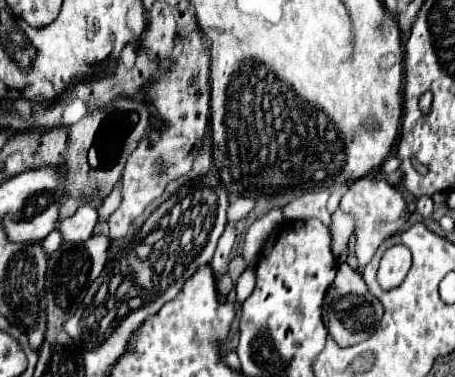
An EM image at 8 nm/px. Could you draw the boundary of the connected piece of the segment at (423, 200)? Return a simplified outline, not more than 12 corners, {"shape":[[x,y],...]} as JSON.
{"shape":[[428,196],[418,199],[417,212],[424,218],[433,214],[433,199]]}

